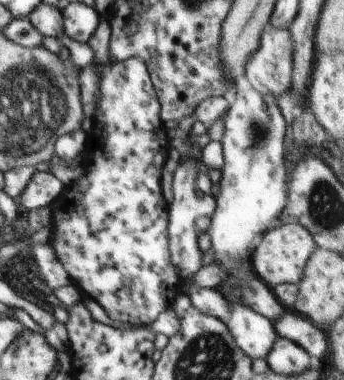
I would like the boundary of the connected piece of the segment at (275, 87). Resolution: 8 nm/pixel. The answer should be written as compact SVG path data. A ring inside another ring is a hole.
M270 23L261 33L259 49L249 57L245 67L245 75L259 93L278 97L291 88L291 75L293 75L293 41L288 29L273 27Z

